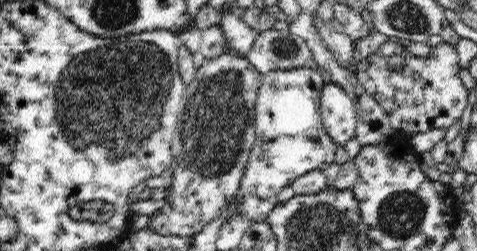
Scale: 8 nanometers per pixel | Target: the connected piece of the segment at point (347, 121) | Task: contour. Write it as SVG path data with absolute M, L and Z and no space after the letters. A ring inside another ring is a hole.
M332 80L323 85L318 111L333 142L343 146L349 138L354 138L357 112L354 102L341 85Z

